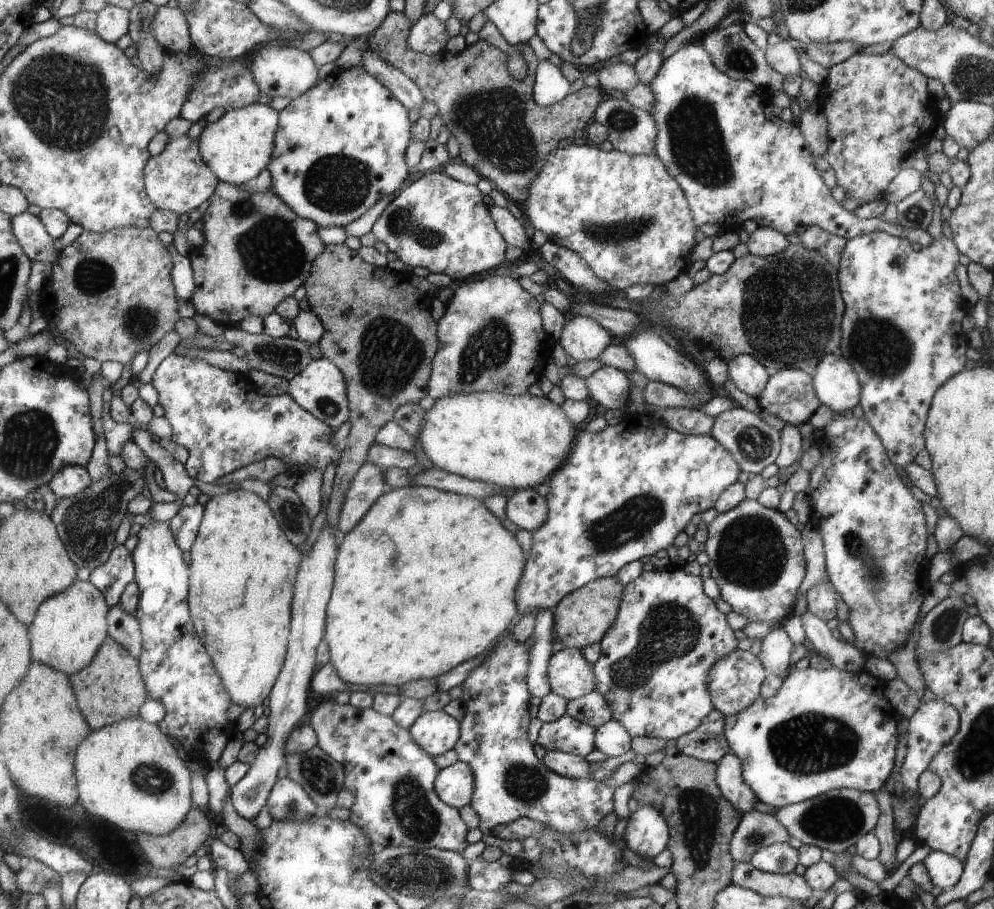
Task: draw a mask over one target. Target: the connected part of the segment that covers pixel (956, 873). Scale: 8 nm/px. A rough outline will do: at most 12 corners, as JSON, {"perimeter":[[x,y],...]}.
{"perimeter":[[942,851],[923,860],[933,886],[952,888],[965,862]]}

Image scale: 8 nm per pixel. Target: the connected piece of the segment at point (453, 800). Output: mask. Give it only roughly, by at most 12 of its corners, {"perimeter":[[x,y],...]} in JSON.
{"perimeter":[[456,761],[440,769],[436,789],[452,808],[470,805],[473,768]]}

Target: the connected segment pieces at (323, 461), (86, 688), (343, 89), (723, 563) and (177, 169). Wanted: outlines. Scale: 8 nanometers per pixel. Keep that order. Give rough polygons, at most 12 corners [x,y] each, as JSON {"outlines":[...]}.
{"outlines":[[[171,353],[151,383],[217,483],[270,456],[324,472],[343,446],[288,393]],[[106,640],[73,685],[94,731],[140,717],[140,661]],[[362,63],[280,112],[271,189],[342,227],[410,174],[408,108]],[[746,499],[709,524],[720,598],[788,618],[807,562],[778,509]],[[172,137],[150,156],[145,188],[178,215],[210,199],[220,182],[199,138]]]}

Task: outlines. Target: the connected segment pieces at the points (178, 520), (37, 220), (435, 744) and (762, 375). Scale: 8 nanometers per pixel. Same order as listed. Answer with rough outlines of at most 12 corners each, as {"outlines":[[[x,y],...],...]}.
{"outlines":[[[184,506],[169,520],[183,551],[191,550],[204,511]],[[26,210],[14,228],[33,261],[55,264],[62,251],[41,216]],[[424,711],[409,731],[434,758],[454,749],[461,723]],[[741,354],[727,362],[738,390],[757,397],[772,370]]]}

